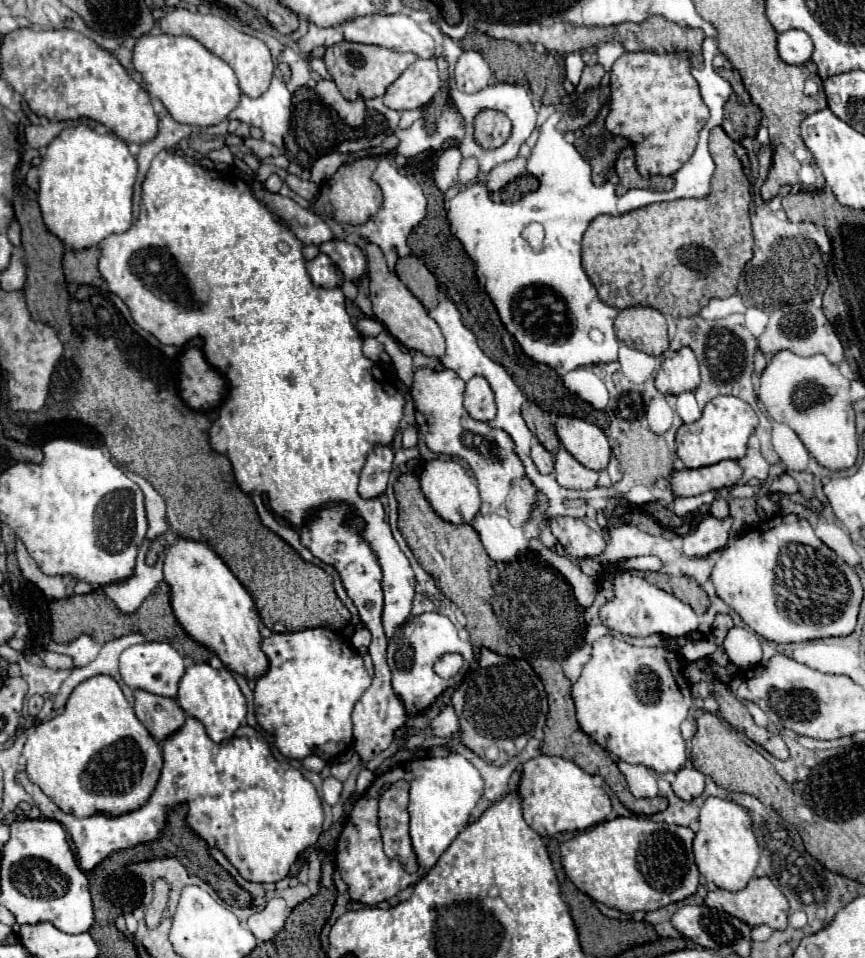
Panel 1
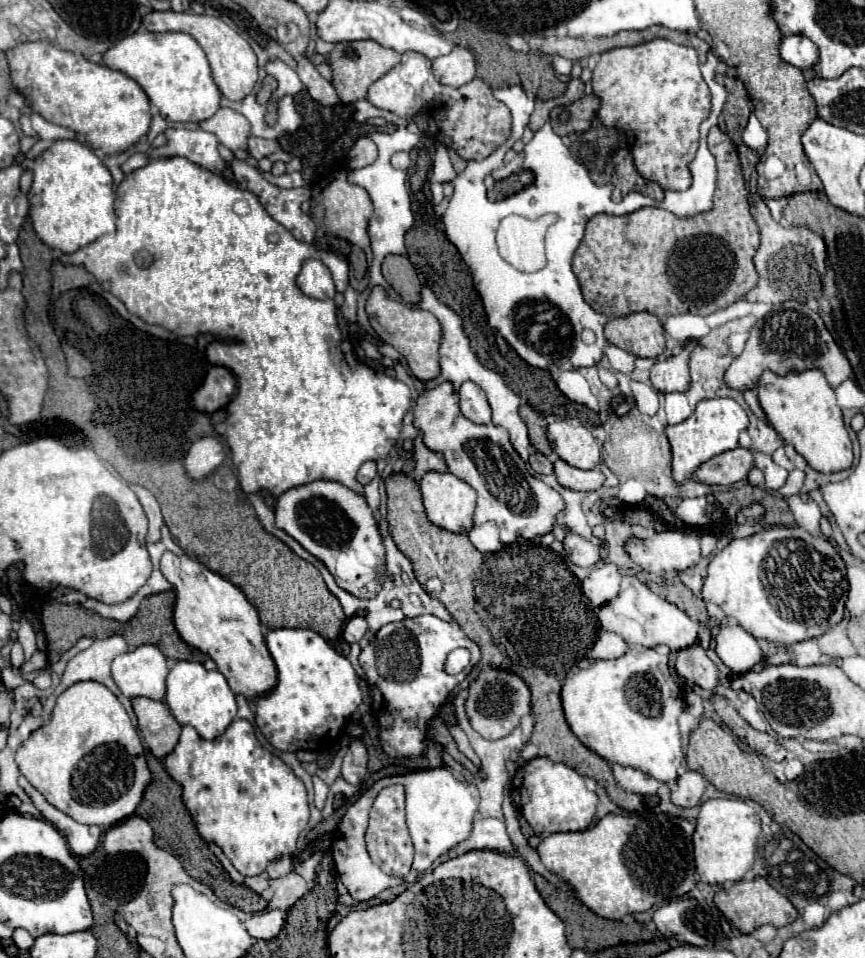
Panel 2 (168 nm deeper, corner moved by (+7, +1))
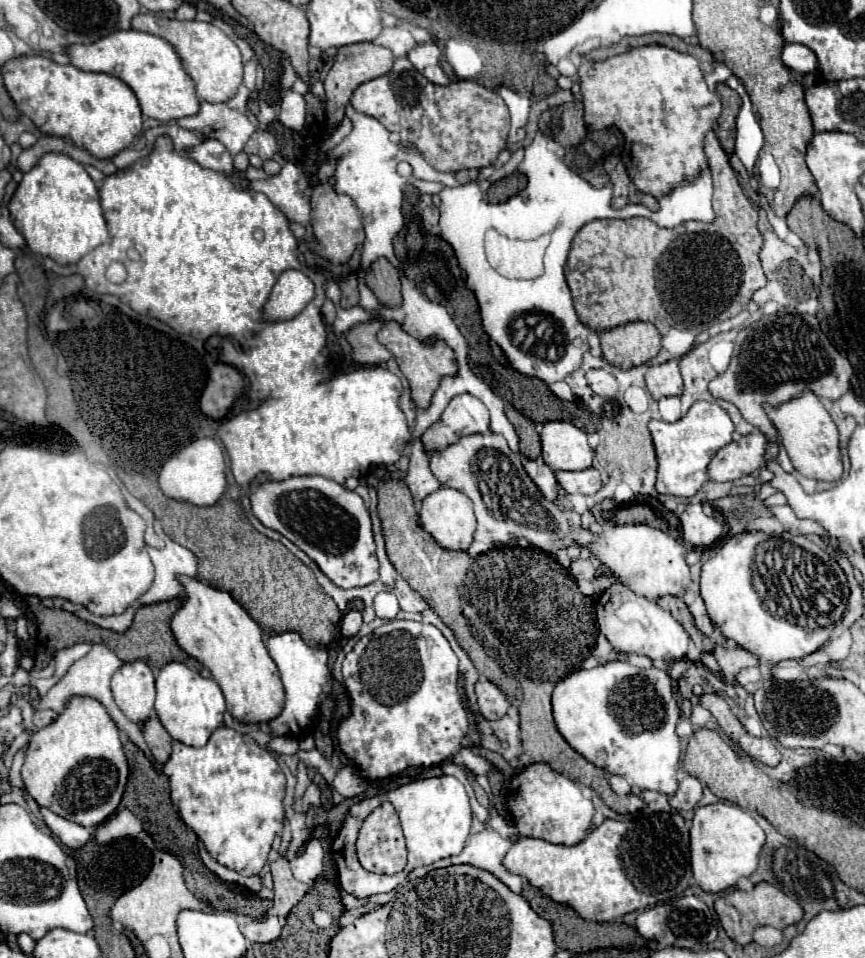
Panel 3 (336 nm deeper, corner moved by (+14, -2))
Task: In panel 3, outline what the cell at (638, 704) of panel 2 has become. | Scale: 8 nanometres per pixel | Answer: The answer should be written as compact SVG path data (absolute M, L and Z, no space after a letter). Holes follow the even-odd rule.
M610 661L594 669L580 669L566 679L562 679L552 693L554 721L562 737L586 757L596 767L626 777L626 781L638 789L660 791L672 795L676 791L676 771L680 763L680 739L674 733L674 727L680 719L680 709L672 697L672 681L668 673L654 663L646 669L634 667L628 661Z

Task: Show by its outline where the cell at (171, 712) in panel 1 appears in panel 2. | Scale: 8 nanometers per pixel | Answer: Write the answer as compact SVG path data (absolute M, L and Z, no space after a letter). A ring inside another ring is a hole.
M133 698L131 702L139 720L139 732L147 748L155 758L163 760L177 746L181 726L165 702L155 702L149 698Z

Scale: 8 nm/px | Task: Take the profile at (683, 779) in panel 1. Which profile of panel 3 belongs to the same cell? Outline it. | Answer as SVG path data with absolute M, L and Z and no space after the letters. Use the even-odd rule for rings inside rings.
M682 777L678 783L678 789L672 797L668 797L670 805L676 811L690 811L698 805L698 801L702 799L702 783L696 777Z

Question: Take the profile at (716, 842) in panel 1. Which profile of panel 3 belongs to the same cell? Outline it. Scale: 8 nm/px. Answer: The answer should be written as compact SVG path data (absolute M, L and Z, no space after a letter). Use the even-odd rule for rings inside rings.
M728 801L698 807L689 836L692 873L704 891L720 893L728 888L745 891L745 877L750 877L756 871L758 855L764 845L764 831L754 821L750 811Z

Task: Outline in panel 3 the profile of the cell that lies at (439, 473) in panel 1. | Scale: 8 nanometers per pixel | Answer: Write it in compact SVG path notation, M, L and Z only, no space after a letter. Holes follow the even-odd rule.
M440 487L438 491L424 497L420 507L420 523L424 531L428 531L442 547L454 549L454 551L466 551L472 543L474 529L476 529L476 517L472 511L472 501L450 487Z

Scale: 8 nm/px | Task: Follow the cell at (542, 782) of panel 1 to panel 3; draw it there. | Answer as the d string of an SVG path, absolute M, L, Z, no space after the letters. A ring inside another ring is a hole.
M532 763L512 779L508 803L520 835L562 845L580 843L586 837L594 817L594 805L582 795L580 787L568 777L550 769L546 763Z

